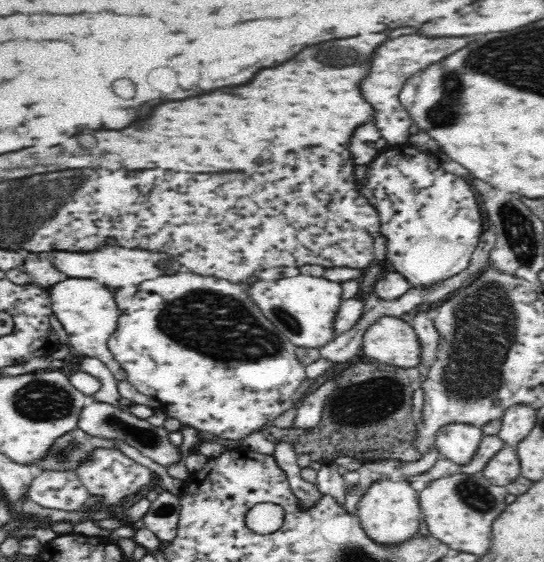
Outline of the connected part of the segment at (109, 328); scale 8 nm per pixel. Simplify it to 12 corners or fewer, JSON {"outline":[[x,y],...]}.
{"outline":[[95,280],[51,286],[52,311],[75,355],[127,374],[107,340],[117,330],[113,292]]}

